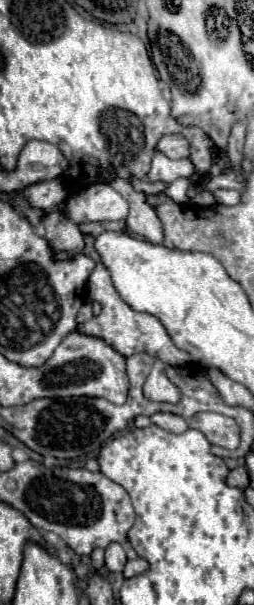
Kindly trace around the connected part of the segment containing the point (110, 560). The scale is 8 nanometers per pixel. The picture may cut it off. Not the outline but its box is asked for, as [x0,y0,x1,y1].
[105,543,127,573]

